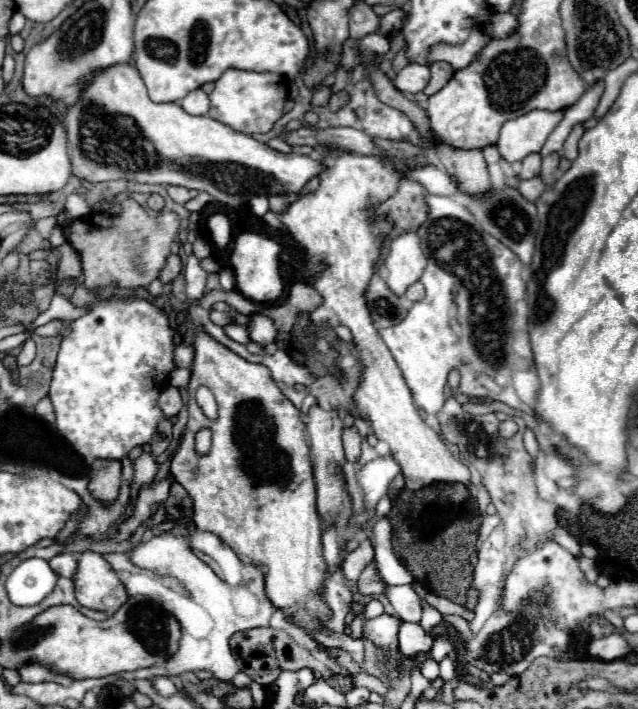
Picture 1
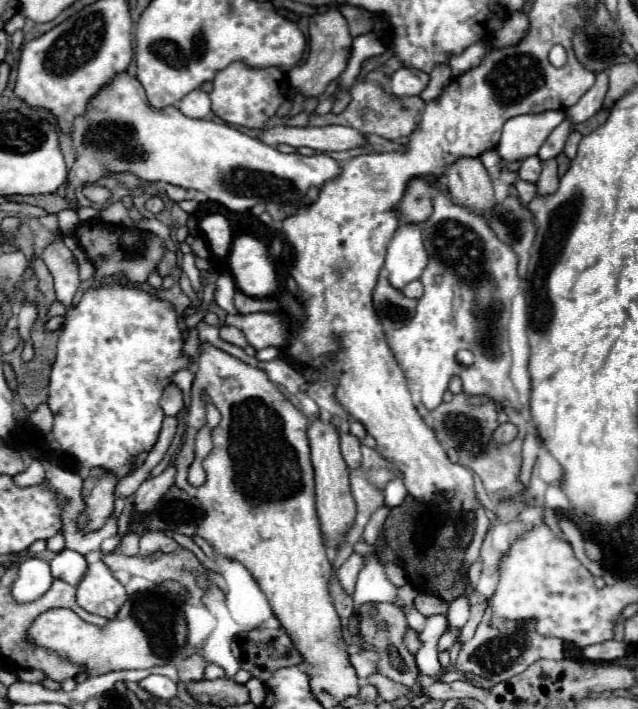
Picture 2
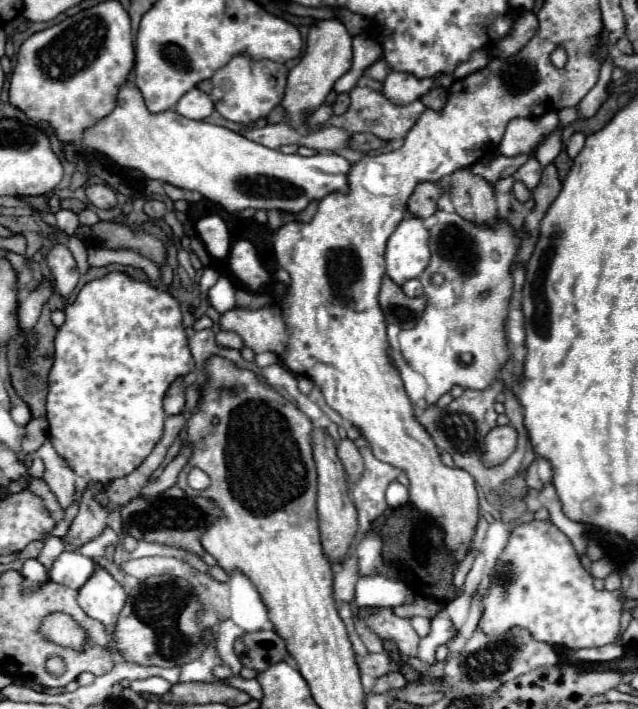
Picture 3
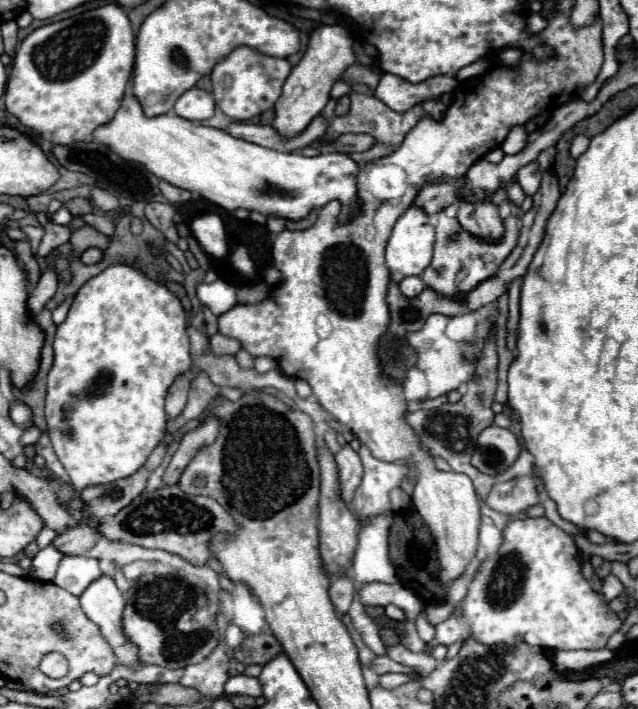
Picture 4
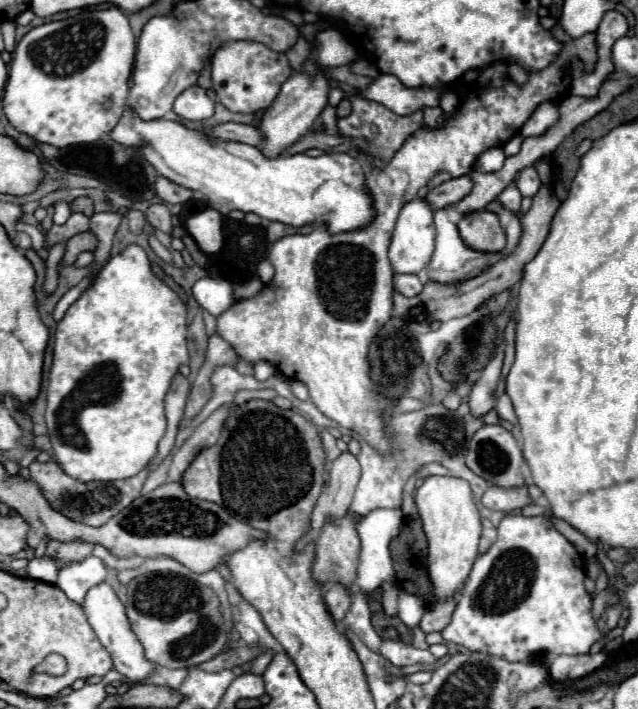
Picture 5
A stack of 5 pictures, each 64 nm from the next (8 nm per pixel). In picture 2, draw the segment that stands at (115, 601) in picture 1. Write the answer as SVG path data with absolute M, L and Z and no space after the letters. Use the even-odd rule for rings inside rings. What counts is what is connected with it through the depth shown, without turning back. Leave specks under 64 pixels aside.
M102 560L88 564L88 570L78 584L78 604L92 614L112 620L126 602L124 586L112 576Z

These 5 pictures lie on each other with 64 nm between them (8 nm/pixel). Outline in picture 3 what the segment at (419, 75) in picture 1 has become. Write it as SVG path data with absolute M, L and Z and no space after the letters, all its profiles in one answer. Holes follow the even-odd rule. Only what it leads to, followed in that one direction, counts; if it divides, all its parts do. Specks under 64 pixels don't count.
M390 72L384 80L382 86L382 94L396 106L404 106L410 104L414 100L420 100L424 94L428 94L432 88L442 86L442 88L450 88L450 84L454 82L452 76L438 76L438 78L414 78L410 74L404 72Z

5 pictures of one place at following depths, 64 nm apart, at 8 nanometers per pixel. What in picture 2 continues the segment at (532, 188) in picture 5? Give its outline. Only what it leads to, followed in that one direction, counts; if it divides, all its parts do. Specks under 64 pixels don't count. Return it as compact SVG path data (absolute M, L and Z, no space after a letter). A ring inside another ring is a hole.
M530 156L522 162L520 170L518 170L518 178L520 180L526 180L526 182L538 182L540 178L540 172L542 172L542 162L538 160L538 156Z

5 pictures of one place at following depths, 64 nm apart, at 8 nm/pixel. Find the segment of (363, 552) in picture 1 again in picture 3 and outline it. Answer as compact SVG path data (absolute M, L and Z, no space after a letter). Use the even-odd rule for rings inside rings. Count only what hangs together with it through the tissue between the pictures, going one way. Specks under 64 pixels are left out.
M346 558L334 574L334 600L336 602L352 602L354 600L354 586L358 582L358 568L356 558Z

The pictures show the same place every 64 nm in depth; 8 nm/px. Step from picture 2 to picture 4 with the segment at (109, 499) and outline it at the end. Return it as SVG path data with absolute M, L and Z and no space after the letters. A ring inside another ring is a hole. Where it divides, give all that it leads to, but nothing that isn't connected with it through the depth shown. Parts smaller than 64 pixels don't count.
M82 520L82 524L78 528L72 528L66 534L56 536L52 540L52 546L56 550L60 550L64 556L80 556L80 554L88 552L98 540L100 540L100 534L94 530L94 526L88 524L86 520Z

